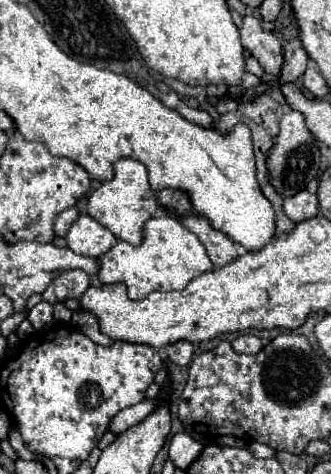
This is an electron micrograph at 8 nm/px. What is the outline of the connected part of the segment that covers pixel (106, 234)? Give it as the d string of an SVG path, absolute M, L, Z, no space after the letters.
M81 215L67 233L67 245L79 255L101 257L115 243L115 235L103 225L99 225L91 215Z

